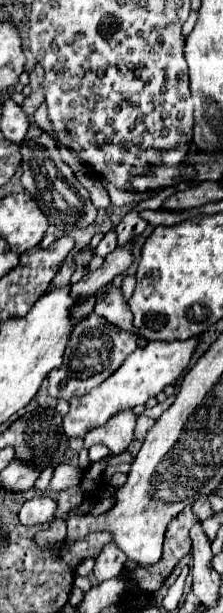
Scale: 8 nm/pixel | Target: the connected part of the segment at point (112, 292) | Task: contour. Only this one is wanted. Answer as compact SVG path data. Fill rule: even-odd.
M105 285L105 289L107 289L109 293L107 293L107 295L101 295L101 297L97 299L99 303L95 305L95 313L101 315L103 319L107 319L109 323L117 325L119 329L137 335L137 339L139 339L139 349L143 349L143 347L147 345L147 341L139 335L139 331L133 329L133 315L131 315L131 309L129 309L129 305L125 303L125 299L123 299L123 295L121 295L121 289L117 289L117 287L113 287L113 285Z

